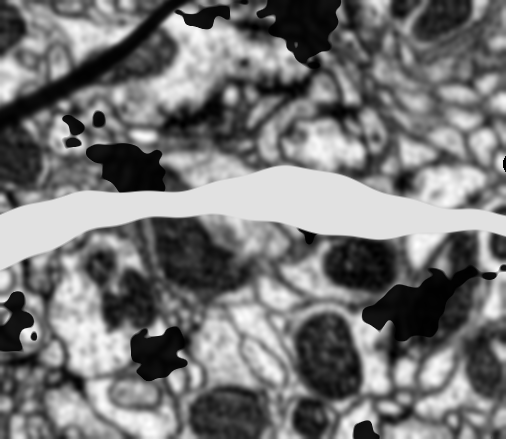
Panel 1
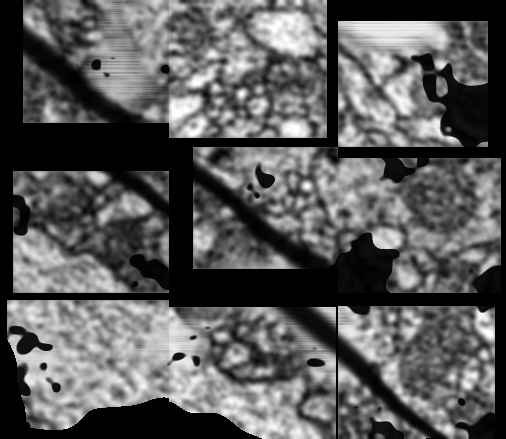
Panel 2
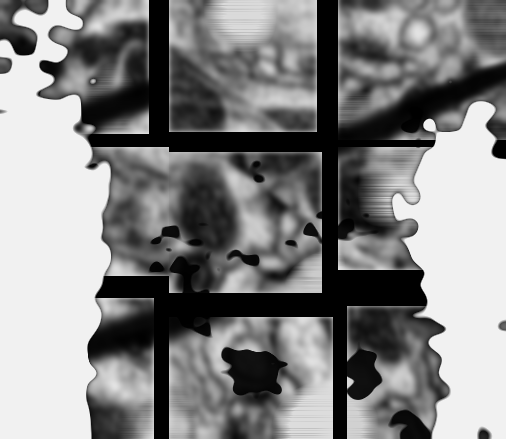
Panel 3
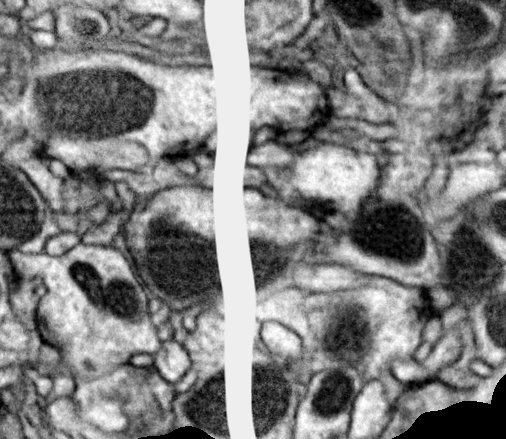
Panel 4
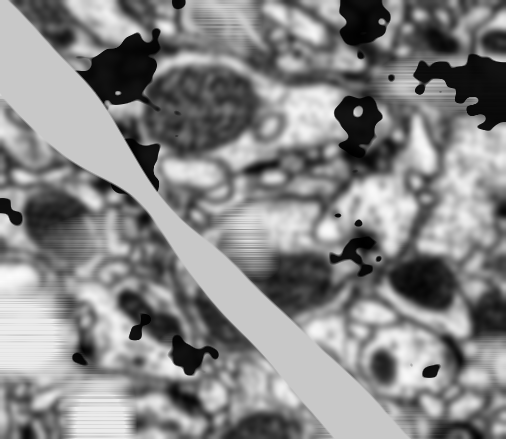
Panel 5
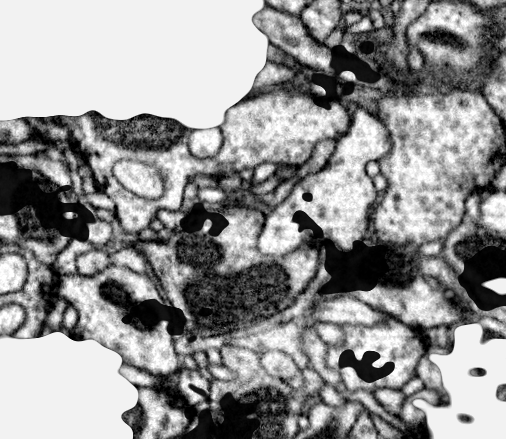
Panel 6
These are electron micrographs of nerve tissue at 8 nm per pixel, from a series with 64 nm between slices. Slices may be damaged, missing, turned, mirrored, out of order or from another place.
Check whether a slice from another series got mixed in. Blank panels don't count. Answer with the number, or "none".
2

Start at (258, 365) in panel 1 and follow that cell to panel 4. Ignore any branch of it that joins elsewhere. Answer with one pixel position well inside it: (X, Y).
(278, 340)

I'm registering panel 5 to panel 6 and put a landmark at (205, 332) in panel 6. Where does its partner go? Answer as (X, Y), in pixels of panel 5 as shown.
(223, 347)

